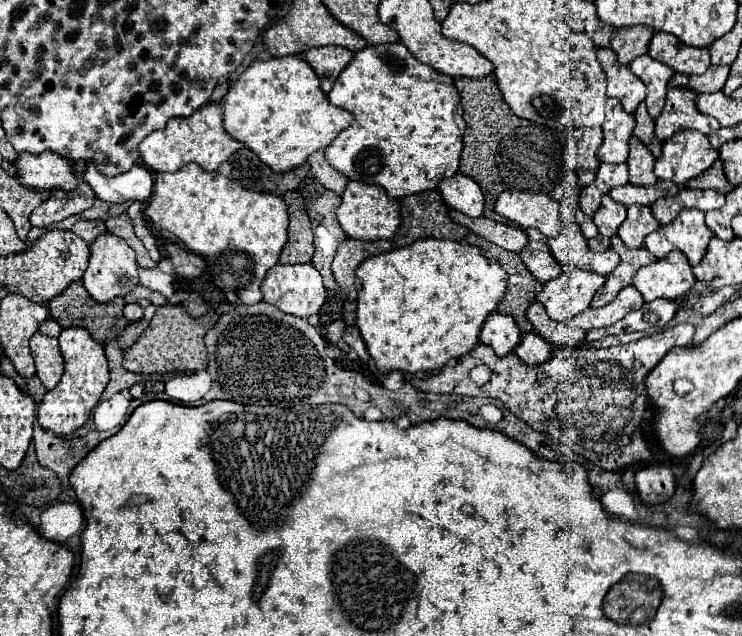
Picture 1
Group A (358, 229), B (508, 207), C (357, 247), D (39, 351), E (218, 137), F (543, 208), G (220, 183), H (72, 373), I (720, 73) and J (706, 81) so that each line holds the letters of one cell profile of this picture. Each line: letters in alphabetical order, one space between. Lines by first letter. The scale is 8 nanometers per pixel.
A
B F
C
D
E
G
H
I J

